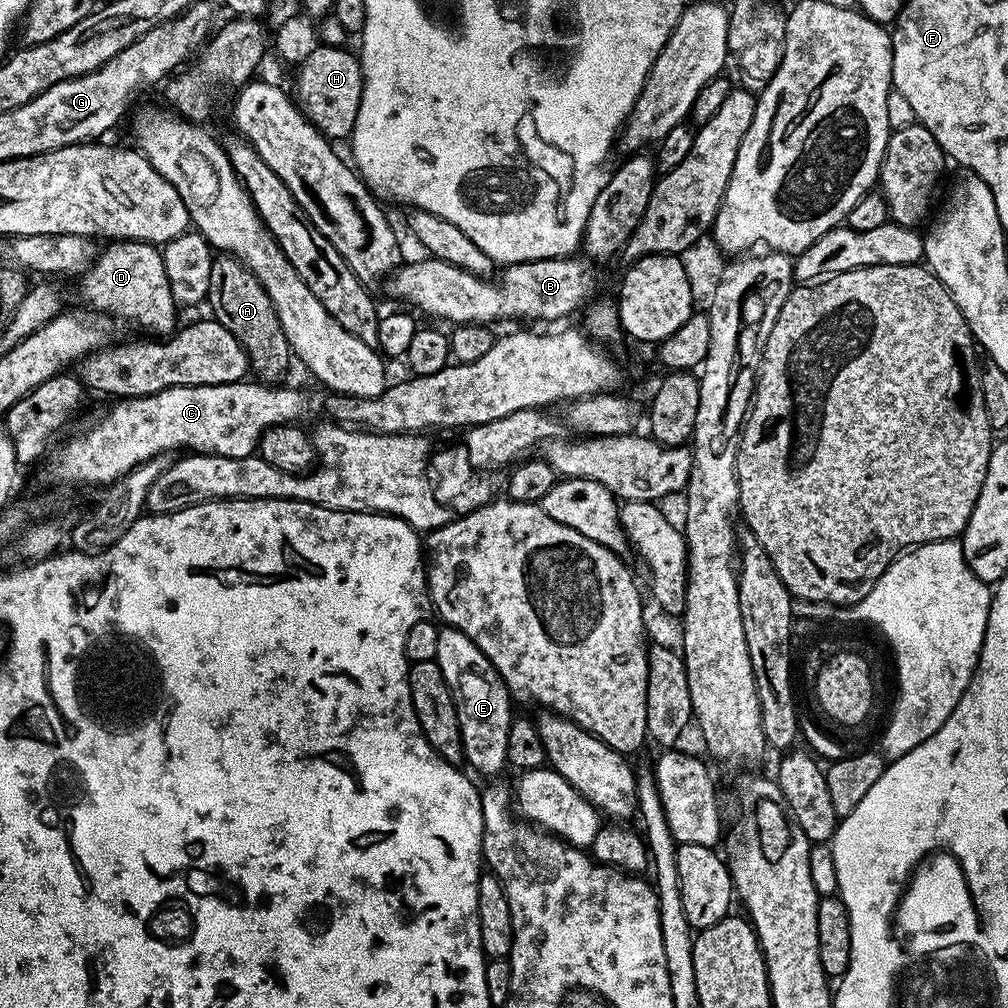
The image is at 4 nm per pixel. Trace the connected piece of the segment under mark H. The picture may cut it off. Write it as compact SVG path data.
M318 44L297 67L297 105L320 134L334 142L351 135L363 88L359 57L346 51L343 47Z

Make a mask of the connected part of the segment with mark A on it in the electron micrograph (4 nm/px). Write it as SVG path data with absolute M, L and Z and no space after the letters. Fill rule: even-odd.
M235 258L213 259L212 273L210 274L210 290L208 291L206 304L207 307L212 307L211 315L216 321L222 326L226 326L226 330L230 330L230 334L234 334L234 338L238 338L238 342L242 342L242 346L248 352L248 362L251 371L253 373L257 372L260 375L257 377L269 386L283 381L280 379L287 374L288 363L293 363L294 360L292 347L289 346L286 334L282 330L282 322L274 310L274 302L270 300L270 294L266 294L266 290L260 284L258 278L245 264L240 263Z

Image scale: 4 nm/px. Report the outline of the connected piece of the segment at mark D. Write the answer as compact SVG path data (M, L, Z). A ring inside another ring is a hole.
M118 240L107 245L109 248L101 247L92 265L79 277L80 296L85 300L87 307L93 312L107 314L117 321L129 320L140 328L145 328L145 333L155 334L164 338L177 331L176 311L178 305L170 282L166 278L166 266L161 249L154 244L143 244L141 240Z

